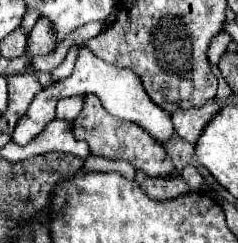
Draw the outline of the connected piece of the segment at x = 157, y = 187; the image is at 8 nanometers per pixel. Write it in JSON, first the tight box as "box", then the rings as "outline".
{"box":[136,170,188,200],"outline":[[[140,170],[136,174],[138,174],[138,184],[146,190],[146,194],[150,198],[170,200],[170,198],[178,198],[188,192],[188,184],[184,182],[182,176],[174,176],[174,178],[164,180],[164,178],[150,178]]]}

